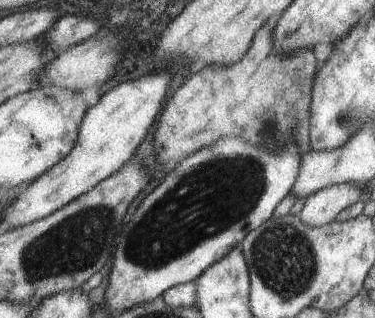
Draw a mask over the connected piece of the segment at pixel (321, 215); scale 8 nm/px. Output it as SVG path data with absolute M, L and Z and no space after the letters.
M348 183L321 188L304 199L304 206L298 213L298 218L311 227L332 222L339 211L359 201L359 188L358 184Z

